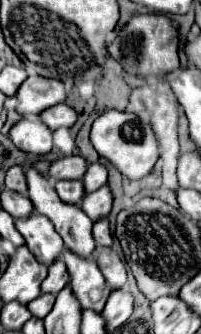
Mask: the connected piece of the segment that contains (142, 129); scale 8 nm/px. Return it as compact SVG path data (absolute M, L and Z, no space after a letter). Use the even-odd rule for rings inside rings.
M106 111L106 113L102 113L92 123L90 141L92 141L94 149L102 157L106 157L128 179L146 177L160 157L158 141L156 141L152 127L142 123L134 113L128 113L128 111Z

